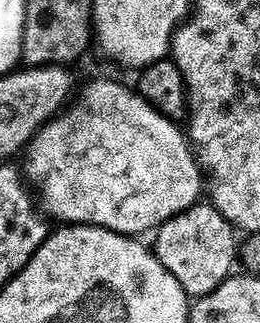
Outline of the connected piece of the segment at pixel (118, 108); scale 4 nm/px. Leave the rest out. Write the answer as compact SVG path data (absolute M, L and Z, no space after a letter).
M91 80L83 88L79 104L73 104L44 124L25 149L26 179L37 193L42 211L52 221L59 220L55 222L64 225L92 224L138 237L143 234L139 232L150 233L169 218L200 203L199 195L205 192L205 173L184 129L149 106L138 91L130 92L115 80Z

